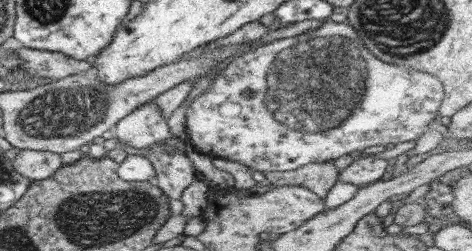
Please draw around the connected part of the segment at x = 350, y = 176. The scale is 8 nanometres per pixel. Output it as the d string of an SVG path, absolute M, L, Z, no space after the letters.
M366 155L356 158L344 169L338 172L338 181L351 185L363 185L377 181L385 171L390 161Z

